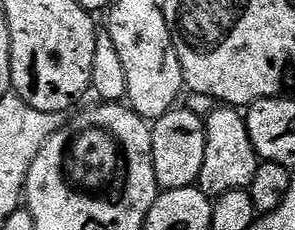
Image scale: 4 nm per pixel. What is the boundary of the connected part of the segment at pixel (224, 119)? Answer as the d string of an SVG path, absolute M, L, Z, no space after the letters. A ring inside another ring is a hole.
M218 106L206 117L206 158L200 171L198 187L215 198L230 190L247 190L254 182L254 174L262 163L250 142L248 121L235 107Z

